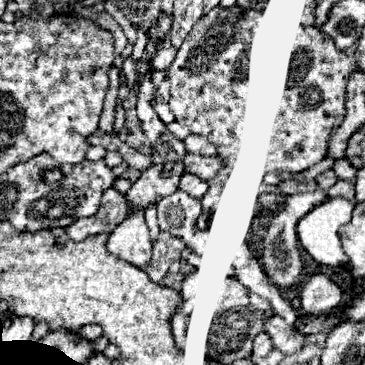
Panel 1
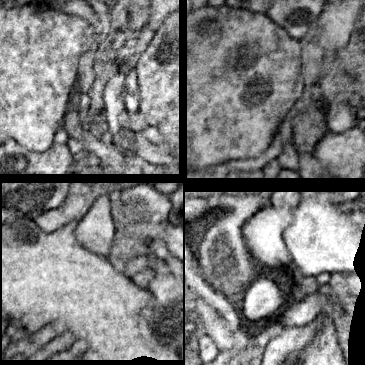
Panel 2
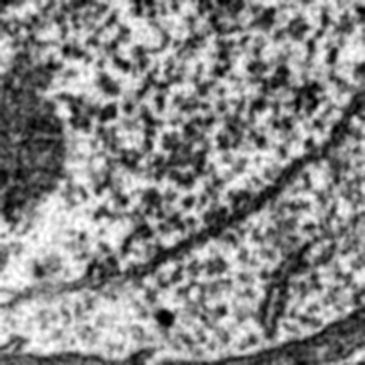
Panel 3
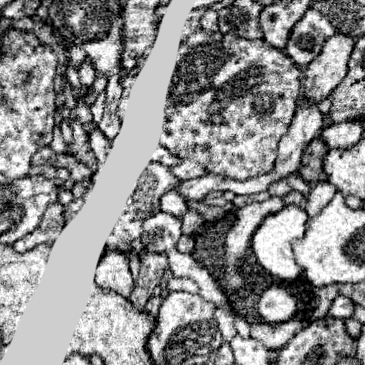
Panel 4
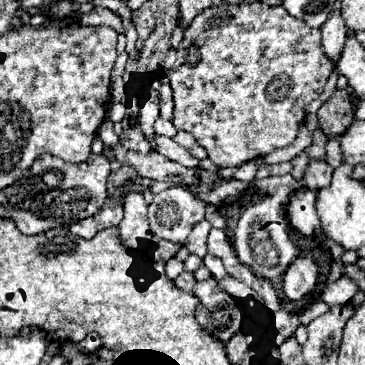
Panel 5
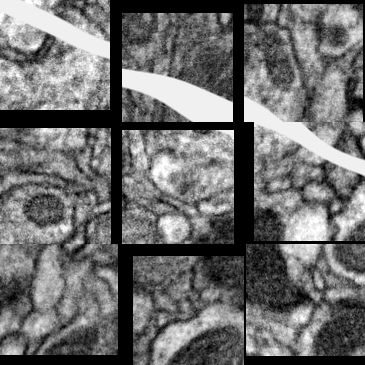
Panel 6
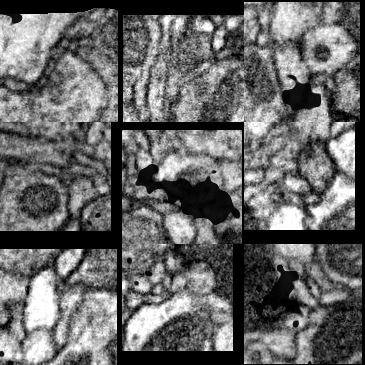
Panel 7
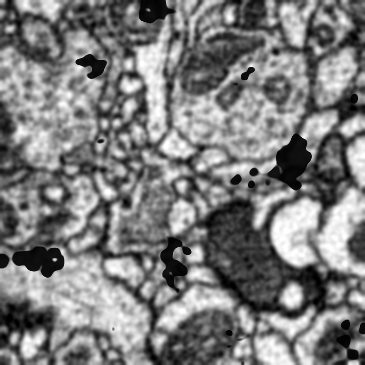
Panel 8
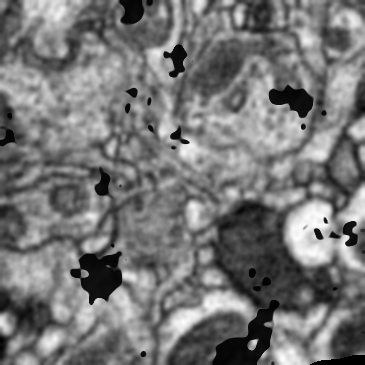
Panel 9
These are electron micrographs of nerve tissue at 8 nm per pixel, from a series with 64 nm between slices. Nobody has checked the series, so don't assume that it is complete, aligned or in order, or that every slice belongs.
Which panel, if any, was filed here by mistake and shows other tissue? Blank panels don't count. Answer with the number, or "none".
3

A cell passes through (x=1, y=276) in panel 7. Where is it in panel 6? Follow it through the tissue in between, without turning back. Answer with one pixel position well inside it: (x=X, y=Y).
(x=13, y=262)

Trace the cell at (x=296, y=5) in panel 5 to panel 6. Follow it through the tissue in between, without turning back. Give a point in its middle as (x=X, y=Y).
(x=343, y=27)

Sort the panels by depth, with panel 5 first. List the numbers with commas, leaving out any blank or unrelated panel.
5, 2, 1, 4, 8, 9, 6, 7

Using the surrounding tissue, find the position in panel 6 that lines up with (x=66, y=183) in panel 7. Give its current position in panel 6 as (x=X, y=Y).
(x=71, y=196)

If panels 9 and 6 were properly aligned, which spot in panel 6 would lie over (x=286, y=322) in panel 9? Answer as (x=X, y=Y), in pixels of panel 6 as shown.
(x=271, y=320)

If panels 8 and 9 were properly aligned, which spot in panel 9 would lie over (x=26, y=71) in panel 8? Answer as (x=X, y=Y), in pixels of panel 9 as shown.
(x=36, y=75)

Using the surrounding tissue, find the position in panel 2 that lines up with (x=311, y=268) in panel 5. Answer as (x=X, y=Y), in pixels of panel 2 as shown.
(x=271, y=290)

